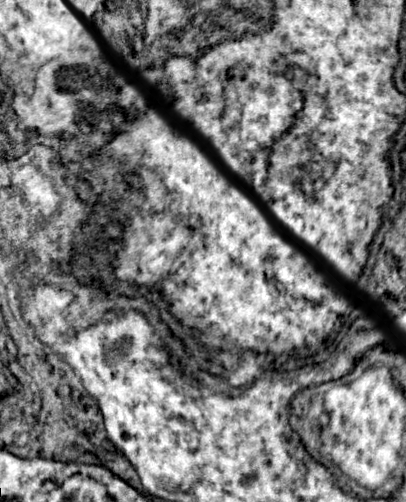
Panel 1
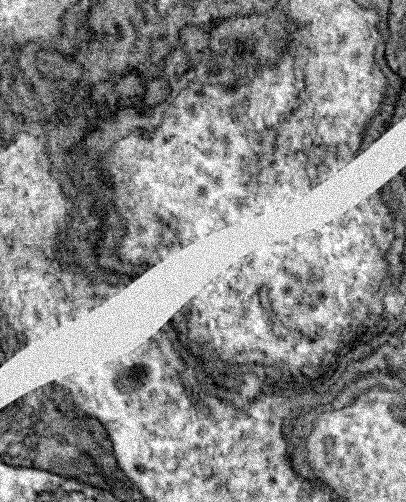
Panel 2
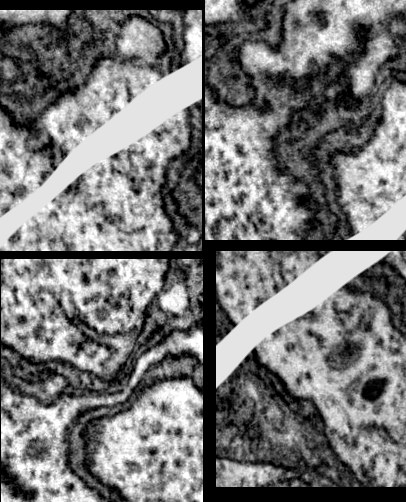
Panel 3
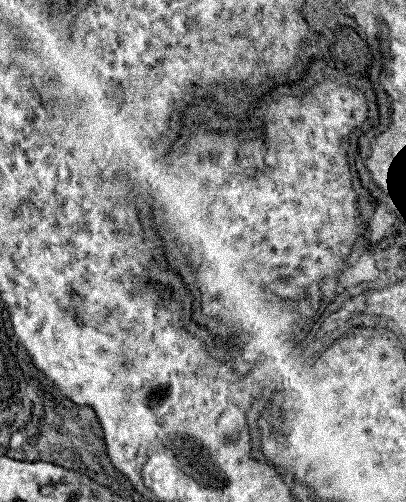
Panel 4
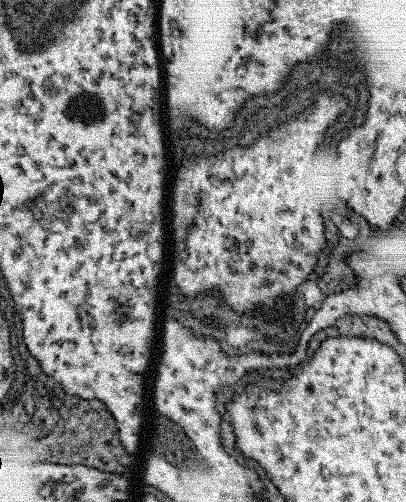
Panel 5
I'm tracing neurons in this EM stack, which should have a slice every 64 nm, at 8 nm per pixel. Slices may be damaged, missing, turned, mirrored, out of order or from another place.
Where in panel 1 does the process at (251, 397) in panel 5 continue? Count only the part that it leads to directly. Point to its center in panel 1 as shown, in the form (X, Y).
(364, 433)

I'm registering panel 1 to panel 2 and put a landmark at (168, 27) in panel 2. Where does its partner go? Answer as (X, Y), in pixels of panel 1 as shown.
(154, 60)

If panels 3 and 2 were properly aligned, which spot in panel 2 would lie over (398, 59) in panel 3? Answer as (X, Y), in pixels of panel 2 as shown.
(196, 71)

